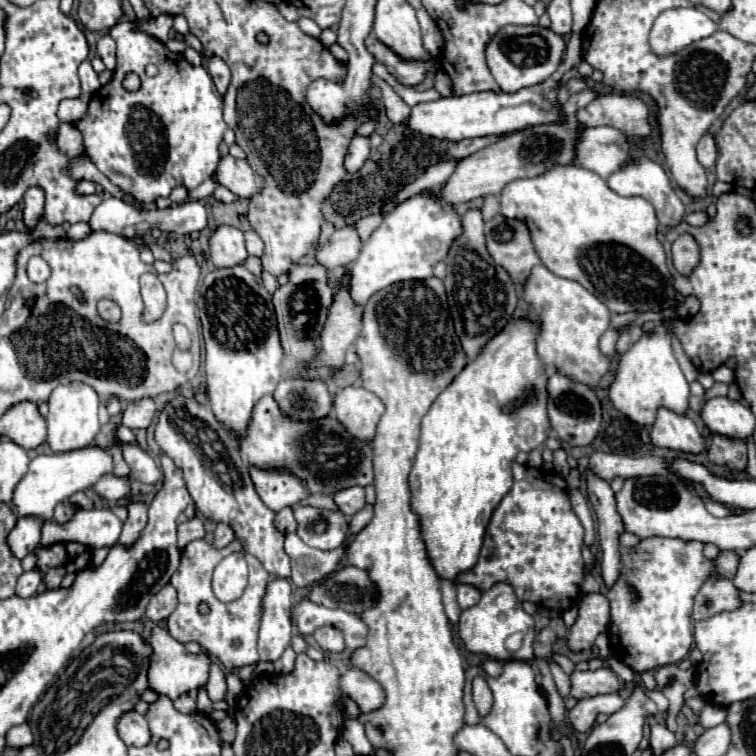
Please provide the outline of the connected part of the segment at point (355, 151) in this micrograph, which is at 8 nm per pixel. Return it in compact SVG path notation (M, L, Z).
M355 134L351 138L351 144L349 144L349 150L345 156L345 170L357 172L367 158L369 158L369 138Z

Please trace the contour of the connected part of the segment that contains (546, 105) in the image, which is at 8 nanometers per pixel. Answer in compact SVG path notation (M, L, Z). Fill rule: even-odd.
M572 33L566 45L565 55L555 74L543 84L519 90L515 94L477 92L469 96L451 96L433 102L419 102L411 106L407 126L423 136L435 136L441 140L459 142L465 138L477 138L487 134L509 134L523 130L527 126L557 122L561 118L561 106L557 104L557 82L561 80L563 72L574 68L575 64L576 68L581 64L581 34Z

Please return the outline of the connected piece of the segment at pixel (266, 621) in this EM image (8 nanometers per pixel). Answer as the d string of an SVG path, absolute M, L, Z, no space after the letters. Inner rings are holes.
M273 578L263 596L263 616L259 622L259 658L279 660L293 636L291 622L291 584L283 578Z

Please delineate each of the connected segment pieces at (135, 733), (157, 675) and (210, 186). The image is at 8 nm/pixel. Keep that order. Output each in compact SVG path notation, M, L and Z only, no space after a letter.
M137 712L125 714L125 718L117 724L117 730L127 746L147 746L151 742L147 720Z
M157 626L153 630L153 636L149 638L149 644L153 646L153 658L151 658L151 668L149 668L149 686L151 690L169 696L171 700L179 698L185 692L199 690L201 686L207 684L209 680L209 668L211 668L211 656L207 652L201 654L191 654L181 642L169 636L167 630Z
M209 176L209 178L201 184L201 186L197 186L195 190L191 190L191 192L189 192L189 198L193 198L193 200L203 200L203 198L209 198L217 186L219 186L219 184L217 184L215 176Z

